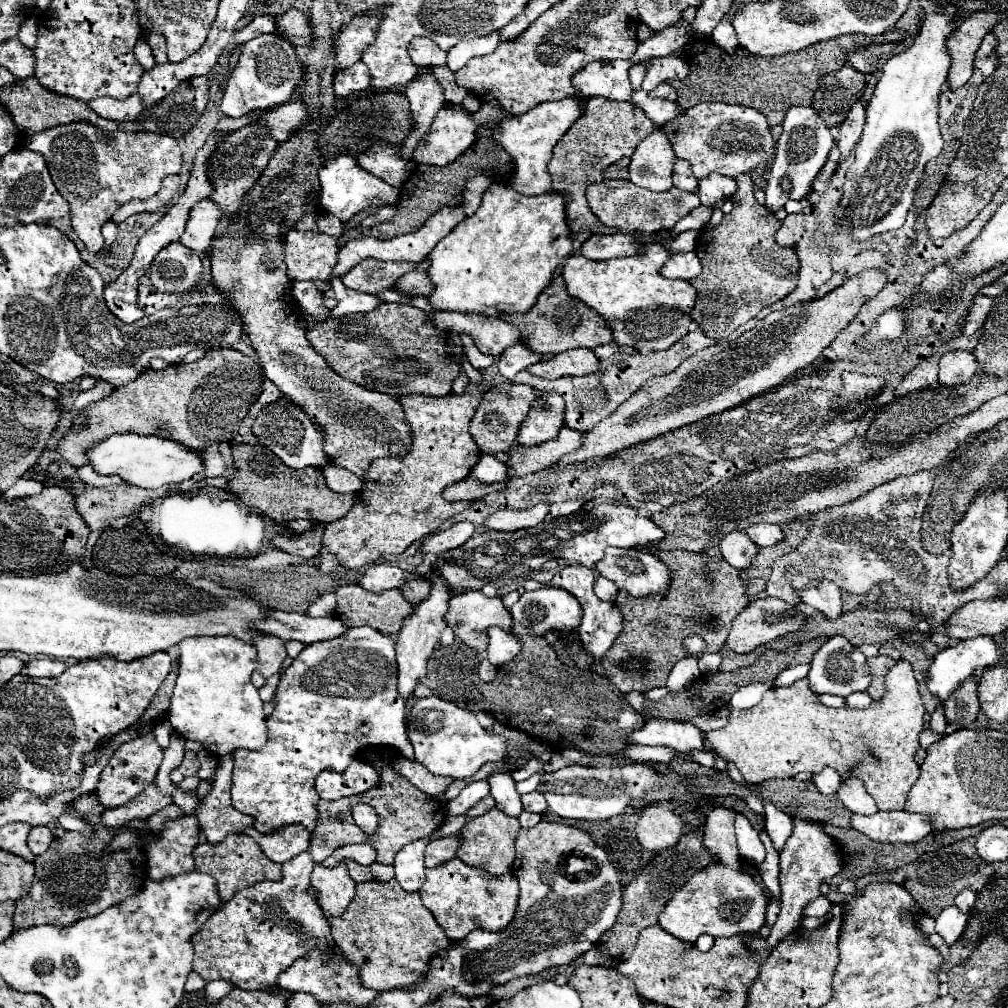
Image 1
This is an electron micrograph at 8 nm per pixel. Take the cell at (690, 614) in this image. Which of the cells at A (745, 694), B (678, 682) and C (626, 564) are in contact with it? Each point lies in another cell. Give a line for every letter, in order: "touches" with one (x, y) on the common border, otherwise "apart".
A: apart
B: touches (672, 668)
C: touches (657, 593)

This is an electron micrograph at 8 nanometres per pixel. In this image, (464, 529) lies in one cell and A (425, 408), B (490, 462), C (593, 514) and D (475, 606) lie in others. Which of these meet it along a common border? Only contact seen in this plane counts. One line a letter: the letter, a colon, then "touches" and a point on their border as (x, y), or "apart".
A: touches (435, 531)
B: apart
C: touches (458, 546)
D: apart

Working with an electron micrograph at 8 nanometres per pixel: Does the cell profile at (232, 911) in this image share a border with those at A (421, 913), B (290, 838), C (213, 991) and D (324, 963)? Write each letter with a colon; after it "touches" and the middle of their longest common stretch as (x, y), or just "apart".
A: touches (330, 931)
B: touches (295, 855)
C: touches (223, 979)
D: touches (299, 958)

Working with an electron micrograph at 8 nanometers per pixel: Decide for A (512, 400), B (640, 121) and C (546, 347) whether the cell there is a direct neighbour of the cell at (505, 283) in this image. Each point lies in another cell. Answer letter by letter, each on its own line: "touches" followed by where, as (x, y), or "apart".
A: apart
B: touches (565, 209)
C: touches (530, 308)

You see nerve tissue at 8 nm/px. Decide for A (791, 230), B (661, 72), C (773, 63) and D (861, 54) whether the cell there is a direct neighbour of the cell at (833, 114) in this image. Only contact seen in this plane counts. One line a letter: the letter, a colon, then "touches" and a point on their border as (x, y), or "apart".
A: apart
B: apart
C: touches (813, 93)
D: touches (855, 69)

